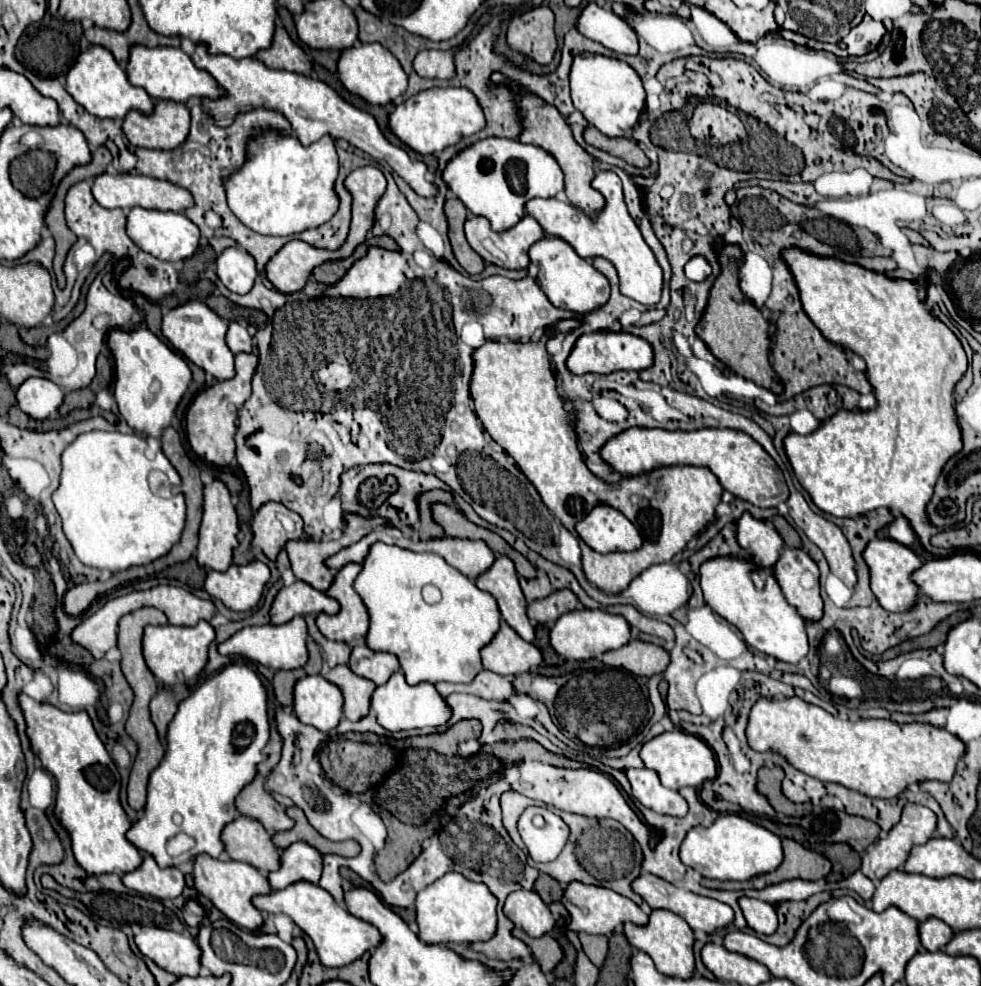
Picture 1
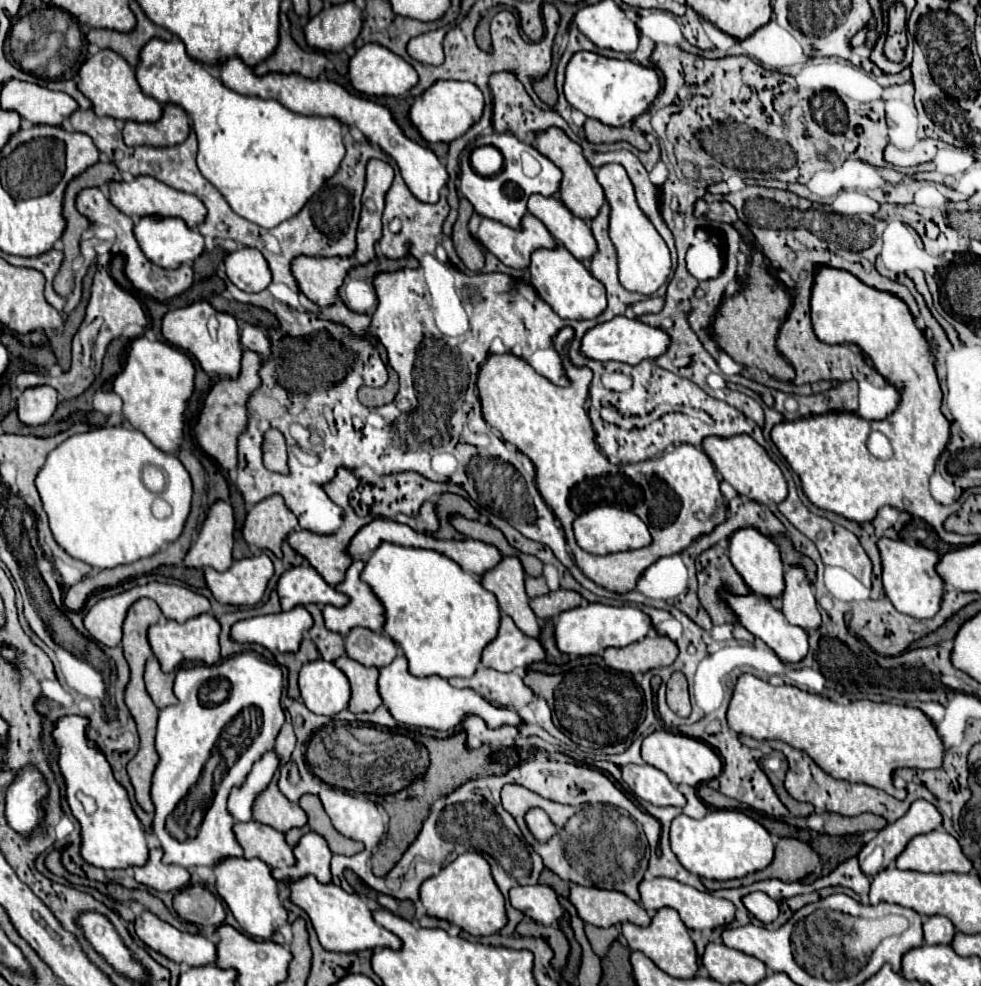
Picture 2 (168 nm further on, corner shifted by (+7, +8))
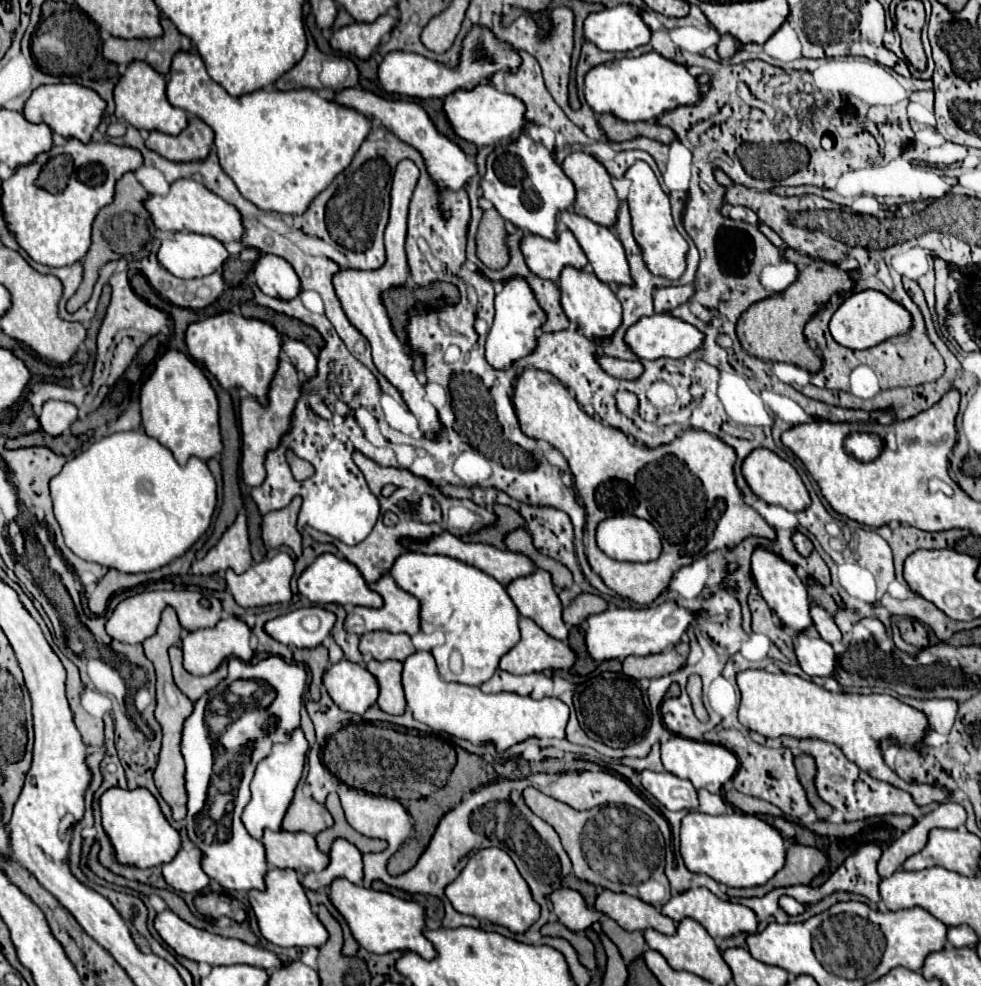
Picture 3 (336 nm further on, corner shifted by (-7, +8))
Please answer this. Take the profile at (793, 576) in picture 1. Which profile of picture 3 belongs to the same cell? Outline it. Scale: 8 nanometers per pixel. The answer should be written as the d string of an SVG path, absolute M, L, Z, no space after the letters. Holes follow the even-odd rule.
M810 603L810 615L812 615L812 623L814 623L814 629L820 633L820 637L828 643L838 643L842 639L840 635L840 629L838 625L834 623L834 619L826 613L824 607L816 605L816 603Z

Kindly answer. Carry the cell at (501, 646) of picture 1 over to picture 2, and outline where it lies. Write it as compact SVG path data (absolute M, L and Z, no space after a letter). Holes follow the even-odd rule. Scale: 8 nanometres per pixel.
M502 613L498 637L484 649L482 665L500 673L510 673L518 667L528 667L536 661L544 661L546 651L538 639L524 635L512 617Z

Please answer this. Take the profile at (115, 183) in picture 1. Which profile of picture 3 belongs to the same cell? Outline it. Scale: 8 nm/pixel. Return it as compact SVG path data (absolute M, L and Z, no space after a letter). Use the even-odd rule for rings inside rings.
M178 179L170 185L170 191L166 195L148 195L144 199L144 207L152 217L152 223L164 231L192 231L216 237L218 241L238 241L242 237L242 221L236 207L226 203L222 197L208 191L202 183L194 179Z

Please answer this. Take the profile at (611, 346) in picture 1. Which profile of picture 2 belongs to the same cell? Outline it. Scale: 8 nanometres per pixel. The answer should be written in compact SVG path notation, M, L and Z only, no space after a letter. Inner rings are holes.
M624 315L592 327L582 339L582 353L586 357L596 361L622 361L630 365L636 365L644 359L656 359L664 355L668 347L670 347L670 335L664 329L650 327L640 319L628 319Z

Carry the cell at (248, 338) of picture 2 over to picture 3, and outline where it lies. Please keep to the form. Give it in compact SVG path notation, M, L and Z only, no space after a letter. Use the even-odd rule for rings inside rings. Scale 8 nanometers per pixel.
M282 337L282 351L292 361L292 365L306 377L316 375L316 355L302 341Z

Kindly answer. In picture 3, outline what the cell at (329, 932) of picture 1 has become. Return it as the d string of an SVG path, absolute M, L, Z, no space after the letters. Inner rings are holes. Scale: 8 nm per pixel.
M334 879L328 893L332 905L346 919L356 943L370 953L390 953L390 951L414 951L424 959L436 957L432 943L422 935L424 927L424 907L414 901L402 901L390 893L366 889L350 883L348 879Z

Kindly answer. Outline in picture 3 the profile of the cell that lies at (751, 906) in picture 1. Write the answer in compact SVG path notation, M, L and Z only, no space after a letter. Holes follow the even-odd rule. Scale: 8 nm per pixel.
M780 897L780 909L784 909L788 915L800 915L804 911L804 905L798 903L794 897Z

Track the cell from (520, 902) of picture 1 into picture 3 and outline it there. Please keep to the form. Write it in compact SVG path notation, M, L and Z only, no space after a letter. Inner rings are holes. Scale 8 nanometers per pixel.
M556 889L556 893L550 893L548 899L552 901L552 911L558 917L558 921L570 931L584 931L600 917L596 911L586 909L582 895L574 889Z

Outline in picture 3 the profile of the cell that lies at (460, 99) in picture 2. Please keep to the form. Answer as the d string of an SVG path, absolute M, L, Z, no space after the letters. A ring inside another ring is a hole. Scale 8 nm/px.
M476 85L474 89L458 89L456 93L450 93L444 99L444 113L450 121L452 131L476 147L496 145L496 143L510 143L518 139L520 131L526 125L524 119L524 103L508 93L496 91L492 85Z

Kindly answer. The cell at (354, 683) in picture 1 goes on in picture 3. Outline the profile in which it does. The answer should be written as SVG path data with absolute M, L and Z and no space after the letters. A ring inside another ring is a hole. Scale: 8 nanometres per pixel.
M368 661L366 669L376 677L380 695L378 707L388 715L402 715L406 709L406 699L400 683L402 663L400 661Z

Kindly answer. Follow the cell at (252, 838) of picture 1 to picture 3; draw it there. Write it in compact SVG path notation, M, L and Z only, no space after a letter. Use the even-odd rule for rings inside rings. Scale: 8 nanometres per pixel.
M264 831L262 845L266 849L266 861L272 867L294 869L298 873L322 871L328 865L328 855L324 855L312 835L290 833L290 831Z

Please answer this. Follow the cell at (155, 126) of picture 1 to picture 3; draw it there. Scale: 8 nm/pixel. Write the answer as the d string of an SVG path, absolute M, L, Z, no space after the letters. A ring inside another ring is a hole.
M188 119L186 129L180 135L168 135L162 131L150 131L146 147L170 161L196 161L204 159L214 141L214 131L200 119Z

